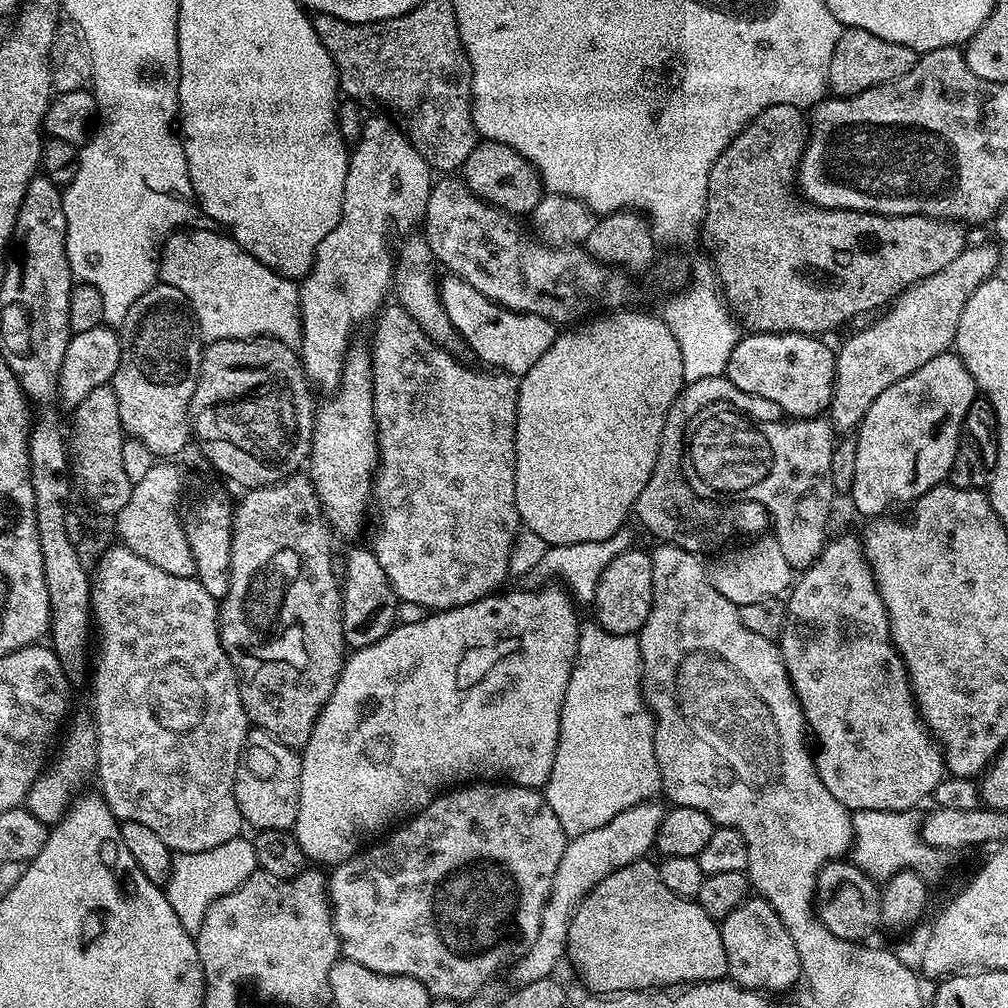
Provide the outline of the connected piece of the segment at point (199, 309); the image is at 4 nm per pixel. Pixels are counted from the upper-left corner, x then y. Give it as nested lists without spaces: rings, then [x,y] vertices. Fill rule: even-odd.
[[[185,227],[183,230],[177,230],[168,237],[160,257],[160,276],[163,283],[174,286],[178,290],[182,290],[182,294],[187,298],[188,304],[192,308],[193,316],[196,319],[197,328],[200,337],[205,343],[222,340],[247,340],[250,337],[268,336],[283,342],[292,347],[299,347],[301,340],[301,316],[300,316],[300,286],[293,277],[284,276],[280,272],[275,272],[270,266],[266,266],[262,262],[258,262],[258,258],[254,258],[254,254],[250,254],[244,248],[241,248],[237,240],[233,240],[231,236],[220,230],[212,228],[194,228]]]

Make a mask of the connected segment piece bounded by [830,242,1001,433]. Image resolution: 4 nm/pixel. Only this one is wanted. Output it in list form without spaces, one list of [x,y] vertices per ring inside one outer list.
[[[992,242],[966,246],[954,262],[942,266],[938,274],[930,274],[930,278],[911,284],[887,310],[875,317],[877,320],[873,324],[866,325],[839,345],[835,353],[836,377],[830,405],[830,423],[837,433],[851,433],[859,428],[866,410],[886,386],[894,386],[894,382],[906,378],[906,374],[914,374],[918,366],[926,366],[930,358],[938,358],[938,354],[955,345],[958,322],[962,310],[966,310],[966,302],[970,302],[970,294],[974,294],[982,282],[997,275],[999,250]]]

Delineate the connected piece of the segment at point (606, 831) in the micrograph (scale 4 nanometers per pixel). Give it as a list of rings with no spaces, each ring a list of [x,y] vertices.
[[[650,799],[643,804],[630,806],[622,810],[622,814],[610,818],[606,826],[598,826],[598,830],[586,830],[565,843],[562,856],[558,858],[558,870],[554,870],[548,901],[540,915],[538,934],[527,945],[523,955],[511,965],[517,985],[549,979],[555,973],[552,971],[555,970],[556,963],[565,959],[572,916],[588,892],[594,890],[602,878],[614,874],[614,870],[633,864],[635,860],[645,859],[649,855],[648,851],[653,851],[658,826],[666,811],[665,805],[656,803],[655,799]]]

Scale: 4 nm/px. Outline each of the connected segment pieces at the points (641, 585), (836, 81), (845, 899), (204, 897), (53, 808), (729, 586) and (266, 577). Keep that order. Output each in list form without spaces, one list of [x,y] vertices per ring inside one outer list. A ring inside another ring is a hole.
[[[639,546],[627,548],[602,570],[596,586],[595,623],[610,634],[630,636],[639,633],[652,609],[652,557]]]
[[[844,28],[834,46],[834,54],[830,54],[827,91],[833,96],[862,94],[862,90],[870,90],[879,84],[894,82],[894,78],[902,78],[902,74],[910,74],[917,59],[918,53],[910,46],[886,42],[886,38],[870,34],[870,30]]]
[[[841,858],[831,860],[823,870],[818,874],[816,879],[816,898],[814,901],[816,909],[816,917],[822,922],[822,926],[826,926],[826,930],[830,930],[830,934],[834,934],[843,940],[853,942],[867,941],[867,936],[871,934],[875,928],[881,927],[880,922],[880,888],[877,881],[867,873],[862,871],[858,865],[854,864],[851,859]]]
[[[238,835],[230,838],[230,842],[222,842],[222,846],[214,846],[214,850],[177,852],[173,855],[166,891],[170,906],[174,906],[174,914],[178,914],[178,922],[182,922],[186,931],[199,932],[209,906],[218,898],[238,890],[246,878],[258,871],[252,840],[244,839],[243,835]]]
[[[91,715],[76,716],[72,720],[72,729],[64,741],[61,739],[60,753],[51,757],[50,763],[40,773],[39,782],[32,784],[28,791],[26,807],[39,820],[52,822],[61,815],[65,807],[64,792],[68,798],[75,797],[85,787],[88,779],[93,779],[98,762],[98,738],[96,737],[96,721]]]
[[[762,534],[743,544],[746,545],[724,553],[712,568],[709,567],[709,580],[714,588],[737,607],[761,598],[785,595],[794,582],[794,570],[783,557],[776,538]]]
[[[297,474],[287,476],[277,484],[267,484],[261,488],[249,488],[243,493],[240,501],[235,501],[232,514],[232,549],[230,550],[230,586],[228,593],[218,604],[218,619],[220,622],[220,641],[228,661],[236,670],[236,678],[240,682],[240,697],[242,706],[246,710],[249,721],[259,731],[270,734],[278,742],[282,742],[287,748],[303,750],[314,726],[318,722],[318,714],[330,702],[330,694],[334,694],[334,686],[340,677],[340,671],[344,668],[346,659],[346,645],[344,643],[344,631],[342,630],[342,610],[340,609],[341,585],[338,576],[332,573],[332,539],[334,533],[328,527],[328,521],[324,518],[324,511],[320,509],[320,503],[316,497],[316,491],[312,481],[307,475]]]

